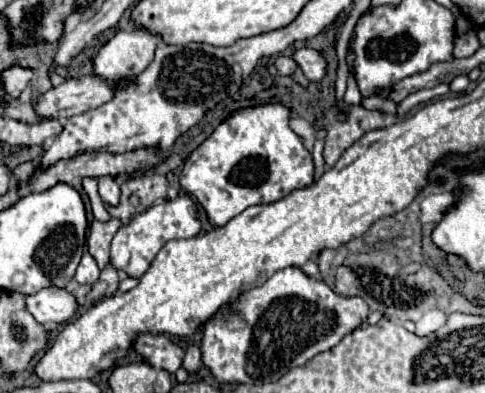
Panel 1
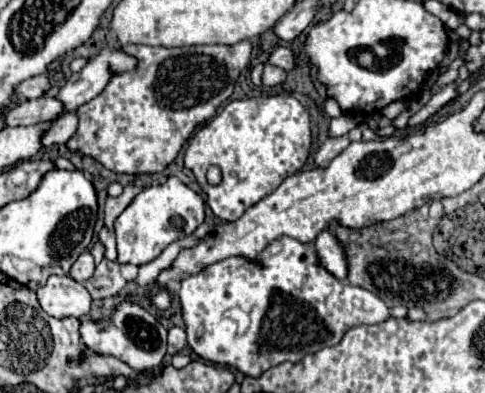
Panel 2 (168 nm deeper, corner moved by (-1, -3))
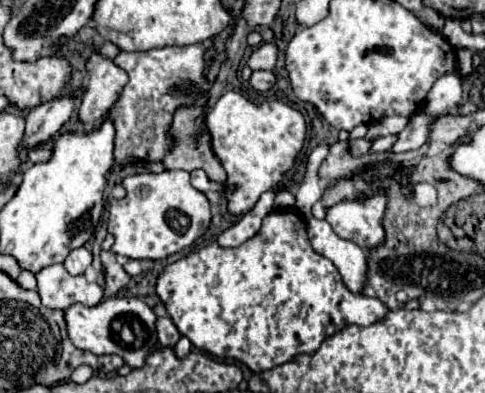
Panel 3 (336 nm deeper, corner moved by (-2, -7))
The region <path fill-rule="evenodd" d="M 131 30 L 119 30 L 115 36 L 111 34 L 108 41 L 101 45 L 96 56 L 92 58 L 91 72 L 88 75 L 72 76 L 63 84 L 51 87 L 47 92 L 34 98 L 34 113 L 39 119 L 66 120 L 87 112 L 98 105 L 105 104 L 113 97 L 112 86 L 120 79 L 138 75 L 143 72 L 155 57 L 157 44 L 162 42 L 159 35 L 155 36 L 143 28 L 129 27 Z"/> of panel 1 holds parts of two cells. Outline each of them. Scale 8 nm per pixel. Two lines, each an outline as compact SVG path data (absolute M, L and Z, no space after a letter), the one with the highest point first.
M134 26L129 28L131 30L119 30L115 36L111 34L108 41L101 45L101 49L98 49L96 56L92 58L90 72L95 78L105 80L111 85L113 82L118 82L128 76L136 77L151 64L155 57L157 44L162 42L162 39L159 35L150 34L143 28Z
M89 73L88 75L72 76L70 79L66 79L63 84L57 87L51 87L47 92L41 93L39 97L34 98L34 113L38 115L39 119L58 119L66 120L70 116L75 116L83 112L87 112L92 108L97 108L98 105L105 104L106 101L113 97L112 86L117 82L113 82L111 85L106 83L105 80L95 78L94 75Z

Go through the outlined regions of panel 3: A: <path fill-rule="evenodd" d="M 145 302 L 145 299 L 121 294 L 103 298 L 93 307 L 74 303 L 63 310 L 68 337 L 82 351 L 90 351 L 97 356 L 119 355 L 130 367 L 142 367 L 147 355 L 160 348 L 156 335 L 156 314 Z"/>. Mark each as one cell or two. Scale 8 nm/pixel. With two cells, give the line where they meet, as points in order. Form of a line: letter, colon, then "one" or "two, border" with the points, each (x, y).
A: one

